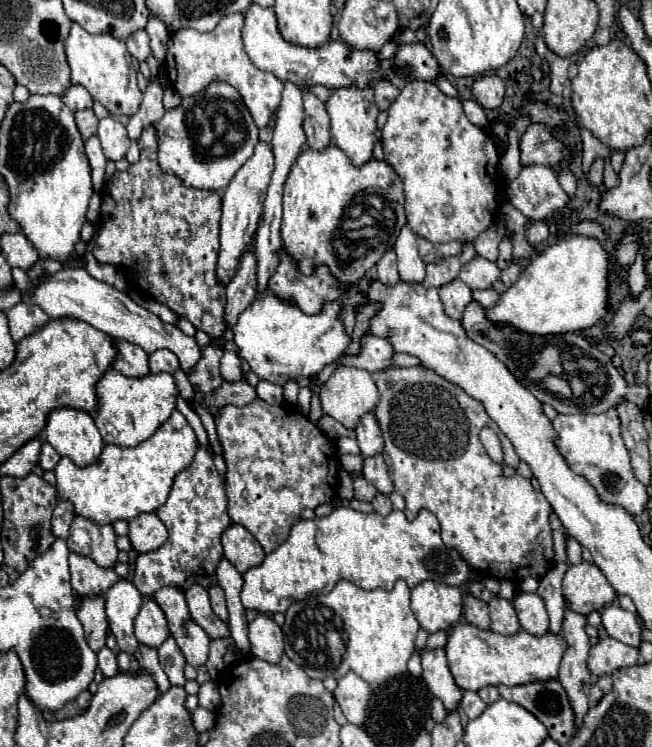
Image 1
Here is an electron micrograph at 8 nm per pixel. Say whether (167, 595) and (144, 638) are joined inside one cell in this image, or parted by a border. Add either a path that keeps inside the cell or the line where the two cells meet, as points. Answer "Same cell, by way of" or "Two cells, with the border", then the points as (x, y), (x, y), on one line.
Two cells, with the border (151, 597), (154, 599), (154, 602), (156, 602), (156, 604), (160, 606), (162, 612), (164, 612), (164, 614), (166, 615), (166, 620), (171, 635)

